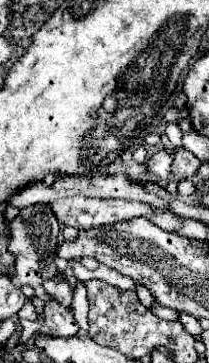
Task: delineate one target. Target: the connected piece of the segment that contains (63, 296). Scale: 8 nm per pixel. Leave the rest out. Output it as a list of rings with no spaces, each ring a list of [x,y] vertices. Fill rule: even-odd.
[[[52,278],[52,280],[46,280],[42,284],[46,288],[46,292],[58,300],[60,304],[64,306],[70,306],[72,304],[72,286],[66,282],[66,280],[58,280],[58,278]]]

